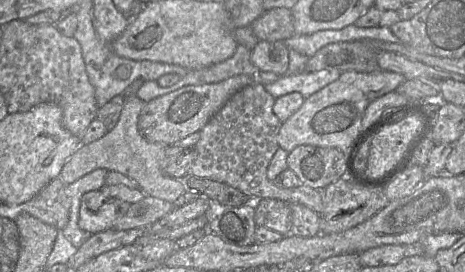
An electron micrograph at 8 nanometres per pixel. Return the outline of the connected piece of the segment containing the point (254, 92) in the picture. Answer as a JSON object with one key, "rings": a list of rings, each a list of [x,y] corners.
{"rings":[[[261,83],[248,85],[233,94],[199,131],[200,138],[195,145],[197,156],[190,175],[225,183],[253,200],[278,199],[307,206],[320,214],[323,209],[321,190],[304,184],[284,188],[267,177],[268,165],[279,148],[277,137],[282,125],[273,113],[274,101]]]}

